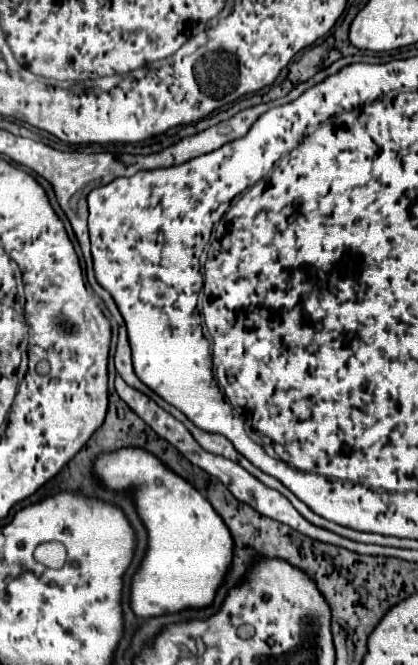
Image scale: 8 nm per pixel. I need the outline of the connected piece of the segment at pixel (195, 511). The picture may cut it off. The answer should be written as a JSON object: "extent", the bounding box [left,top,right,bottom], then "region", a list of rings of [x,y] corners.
{"extent":[95,448,233,618],"region":[[[141,448],[101,454],[95,462],[95,474],[111,490],[135,488],[137,512],[149,532],[149,550],[131,584],[133,612],[141,618],[153,618],[187,608],[209,608],[233,564],[231,532],[209,500]]]}

